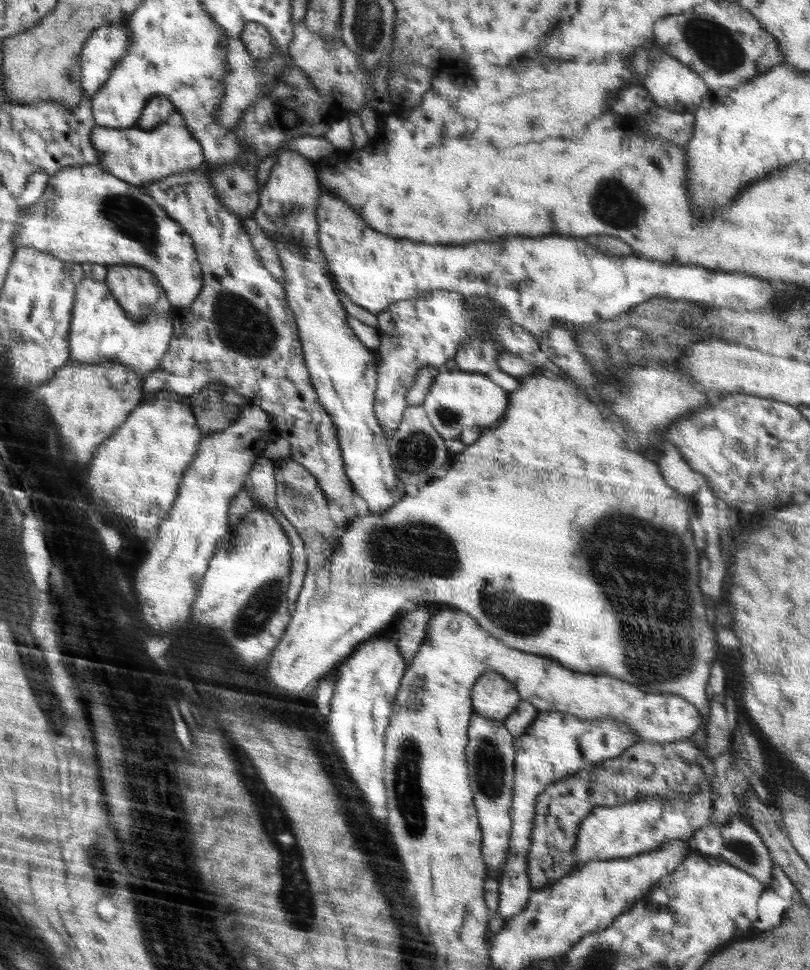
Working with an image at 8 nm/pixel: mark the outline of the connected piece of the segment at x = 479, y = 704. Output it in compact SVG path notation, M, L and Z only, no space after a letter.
M483 674L471 692L472 708L480 716L503 722L521 701L518 691L501 674Z

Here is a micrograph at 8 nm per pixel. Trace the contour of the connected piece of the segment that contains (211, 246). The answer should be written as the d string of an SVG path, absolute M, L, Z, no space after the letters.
M202 168L149 182L144 188L156 204L188 233L192 240L192 248L200 261L203 285L190 307L174 308L171 311L174 333L164 357L156 369L144 379L142 400L152 400L159 392L165 390L188 398L202 388L210 388L216 384L228 386L232 392L236 391L247 398L250 405L265 410L268 415L274 417L278 435L290 442L289 456L307 468L319 481L327 502L334 502L344 514L344 524L350 524L358 515L352 503L353 488L350 488L351 482L345 473L337 426L324 412L324 407L312 388L309 372L304 364L296 319L287 301L283 284L264 268L246 232L243 220L220 202L209 176Z

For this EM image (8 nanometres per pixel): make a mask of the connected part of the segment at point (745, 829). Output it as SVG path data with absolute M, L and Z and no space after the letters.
M731 816L731 819L723 824L722 827L702 827L694 833L688 841L688 852L698 852L702 855L717 855L725 862L750 874L759 880L764 888L770 886L772 878L772 858L764 845L763 840L760 840L758 832L752 826L746 823L746 820Z

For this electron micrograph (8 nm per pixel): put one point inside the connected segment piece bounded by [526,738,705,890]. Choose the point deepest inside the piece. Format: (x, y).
(647, 769)

